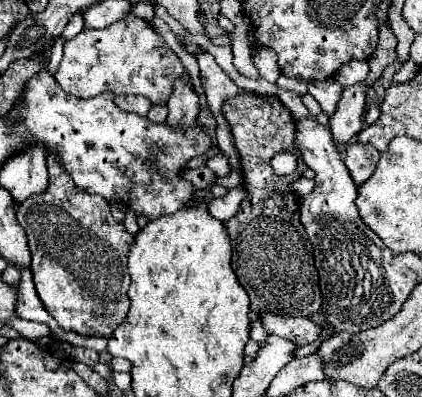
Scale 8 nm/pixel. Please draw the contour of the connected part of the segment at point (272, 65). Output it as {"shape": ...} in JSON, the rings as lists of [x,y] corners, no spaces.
{"shape":[[[259,49],[257,55],[253,55],[253,59],[255,59],[255,67],[259,69],[261,77],[267,79],[269,83],[275,83],[275,79],[279,77],[277,53],[273,49]]]}

